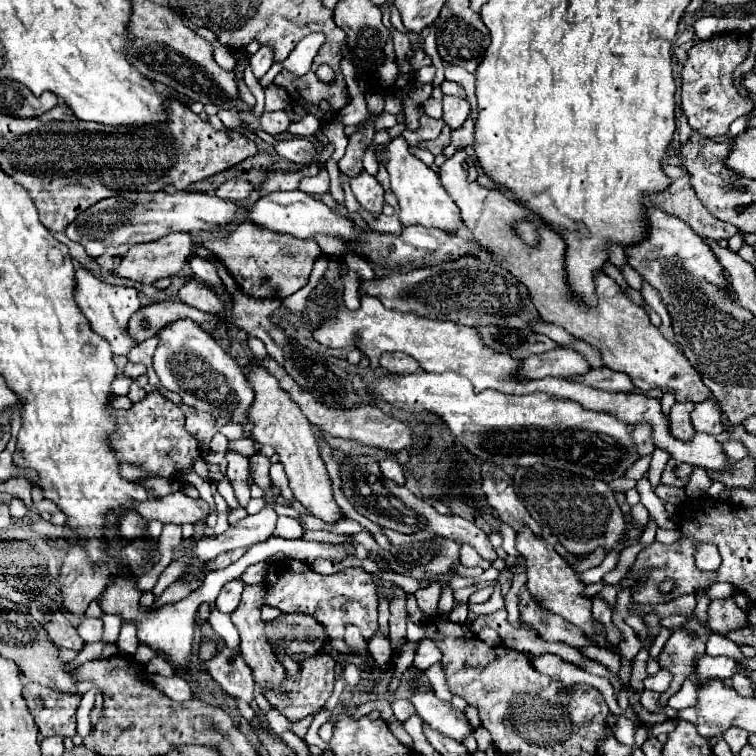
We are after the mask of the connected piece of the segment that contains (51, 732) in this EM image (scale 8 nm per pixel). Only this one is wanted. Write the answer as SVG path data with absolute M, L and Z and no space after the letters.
M28 682L22 694L42 736L66 738L76 734L76 708L80 704L78 694L60 692L34 682Z

